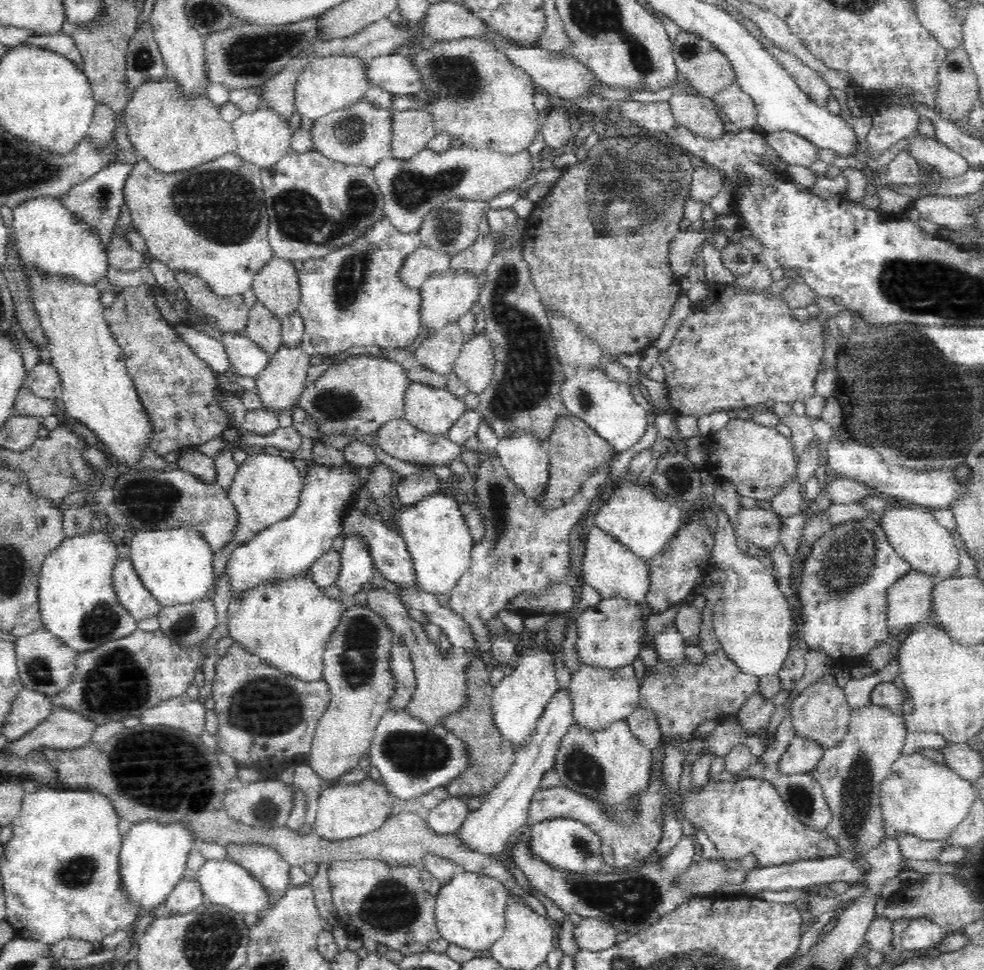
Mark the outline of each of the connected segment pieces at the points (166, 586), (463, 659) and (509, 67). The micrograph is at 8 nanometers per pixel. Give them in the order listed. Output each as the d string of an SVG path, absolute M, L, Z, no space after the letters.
M170 527L136 532L130 547L134 569L163 605L188 602L206 594L214 582L215 551L198 529Z
M382 588L371 590L367 604L389 628L392 642L400 643L409 652L415 685L414 692L403 711L420 726L427 728L442 725L450 715L467 708L471 700L468 668L473 659L466 650L456 646L450 646L446 650L440 648L430 637L426 627L412 619L399 596L394 596Z
M487 39L448 40L435 43L430 49L420 45L415 54L416 66L425 77L429 89L437 92L438 100L431 103L428 111L436 119L436 129L448 129L452 138L461 138L464 143L476 147L490 147L496 151L514 152L526 148L536 136L540 127L541 112L534 106L536 85L525 70L518 66L504 49L496 47Z

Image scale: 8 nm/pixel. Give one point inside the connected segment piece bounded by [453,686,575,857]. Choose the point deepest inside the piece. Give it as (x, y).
(506, 811)

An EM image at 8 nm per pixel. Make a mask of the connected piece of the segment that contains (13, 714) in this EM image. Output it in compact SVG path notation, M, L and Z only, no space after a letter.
M23 687L16 695L3 734L13 741L22 738L27 732L44 722L54 708L52 698L46 693Z

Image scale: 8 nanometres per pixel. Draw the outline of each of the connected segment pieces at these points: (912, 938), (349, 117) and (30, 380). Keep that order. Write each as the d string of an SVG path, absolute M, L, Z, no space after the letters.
M923 917L912 919L910 925L901 934L903 949L920 950L936 947L945 934L946 931L936 922Z
M360 97L349 105L312 119L312 146L324 153L326 158L344 164L363 164L373 168L380 160L390 157L393 136L393 112Z
M43 361L28 370L24 386L43 399L59 400L63 390L55 366Z

